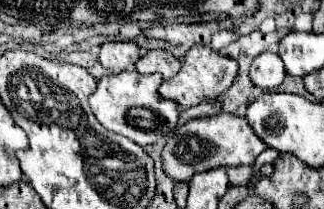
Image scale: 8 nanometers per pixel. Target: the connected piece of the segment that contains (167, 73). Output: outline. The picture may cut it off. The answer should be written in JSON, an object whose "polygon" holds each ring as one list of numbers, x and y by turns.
{"polygon":[[149,51,145,57,141,57,137,63,135,63,137,71,143,73,143,75,149,75,149,73,161,73,163,79,171,79,177,75,179,67,181,67,181,61,175,59,169,51]]}

